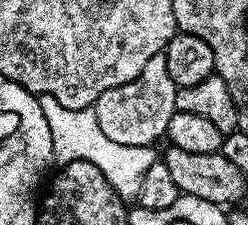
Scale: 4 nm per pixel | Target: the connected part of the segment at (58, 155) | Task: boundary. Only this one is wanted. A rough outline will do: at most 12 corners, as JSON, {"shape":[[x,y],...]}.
{"shape":[[38,96],[54,162],[89,161],[138,200],[156,148],[117,145],[91,109]]}

